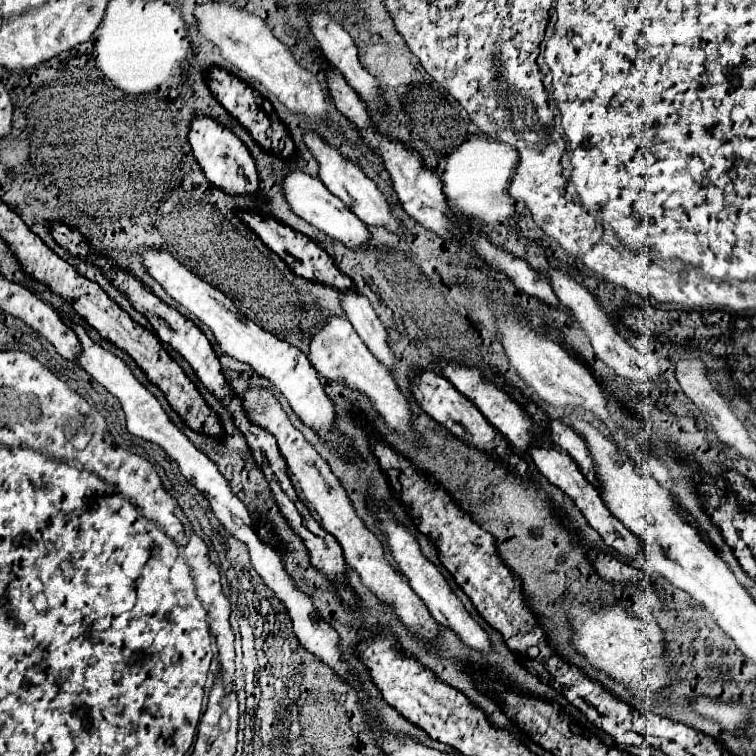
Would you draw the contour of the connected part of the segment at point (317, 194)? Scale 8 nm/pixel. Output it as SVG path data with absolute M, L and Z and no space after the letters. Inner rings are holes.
M288 170L282 180L282 194L296 216L300 216L308 224L320 228L328 236L340 240L344 246L348 246L348 248L366 248L368 246L370 232L366 230L366 224L362 224L362 220L358 220L358 216L354 216L354 212L350 212L350 208L346 208L342 204L342 200L338 200L334 194L326 192L326 186L318 178L312 178L310 174L306 174L302 170Z

